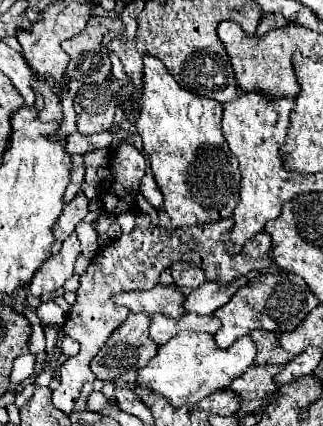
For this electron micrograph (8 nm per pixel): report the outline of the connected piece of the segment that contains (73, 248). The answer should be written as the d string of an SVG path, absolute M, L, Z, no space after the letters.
M72 233L60 247L56 255L44 261L44 265L34 273L30 281L30 291L32 295L42 295L56 291L58 287L64 285L66 279L74 275L74 263L80 255L80 241L76 233Z

